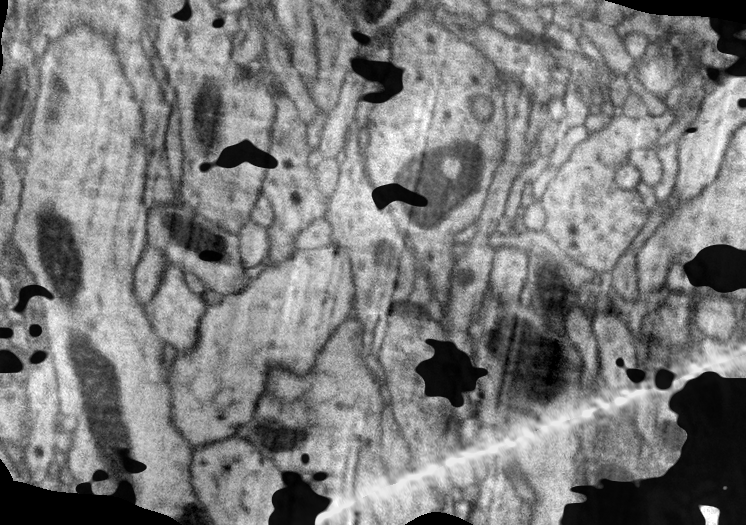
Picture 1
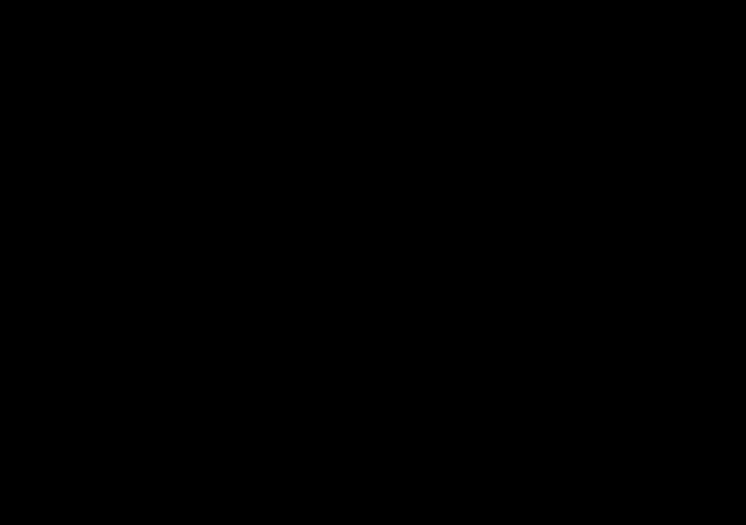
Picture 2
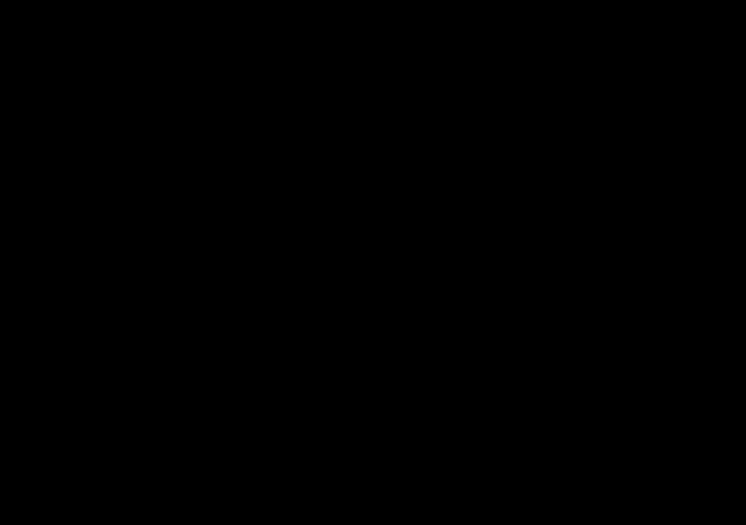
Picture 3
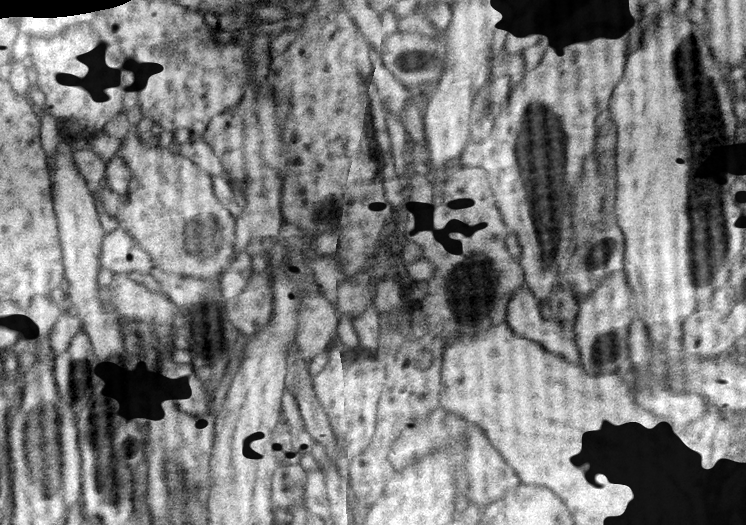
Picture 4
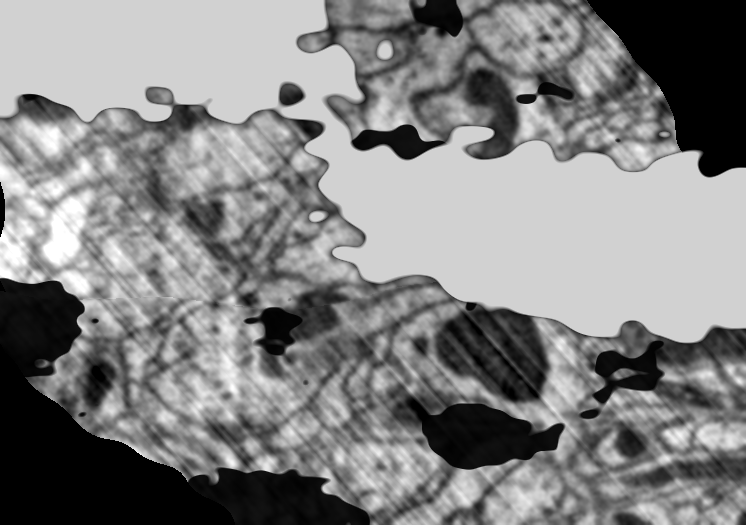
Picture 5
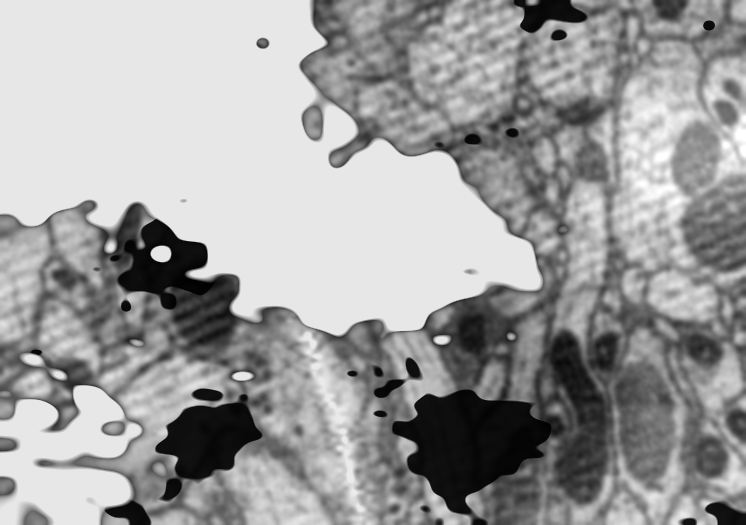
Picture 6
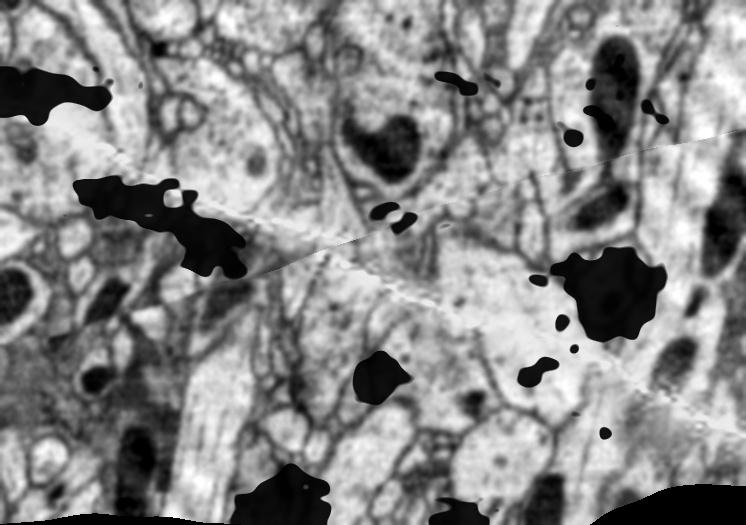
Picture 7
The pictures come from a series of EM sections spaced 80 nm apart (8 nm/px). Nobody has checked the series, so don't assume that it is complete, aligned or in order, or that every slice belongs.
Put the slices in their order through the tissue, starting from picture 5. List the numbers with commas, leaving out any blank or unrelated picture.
5, 1, 7, 4, 6

